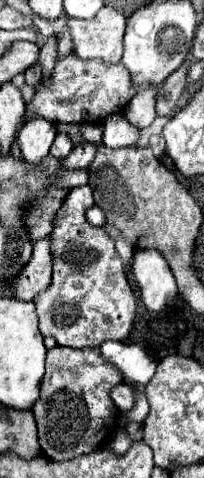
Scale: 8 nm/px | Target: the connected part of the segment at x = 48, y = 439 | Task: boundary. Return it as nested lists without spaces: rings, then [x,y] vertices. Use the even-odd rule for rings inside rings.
[[[57,346],[49,350],[41,400],[33,408],[43,454],[51,460],[63,462],[103,448],[109,440],[109,424],[117,414],[111,400],[111,388],[121,382],[121,372],[101,358],[99,348],[73,350]]]

